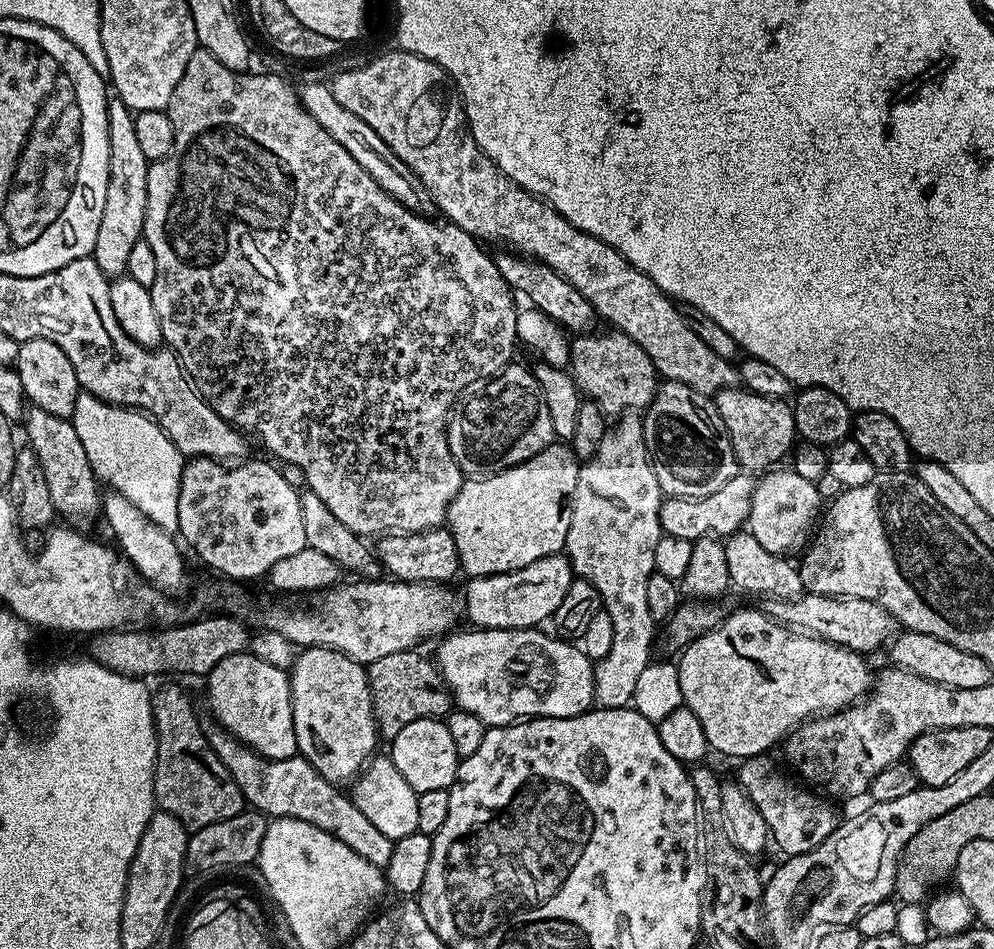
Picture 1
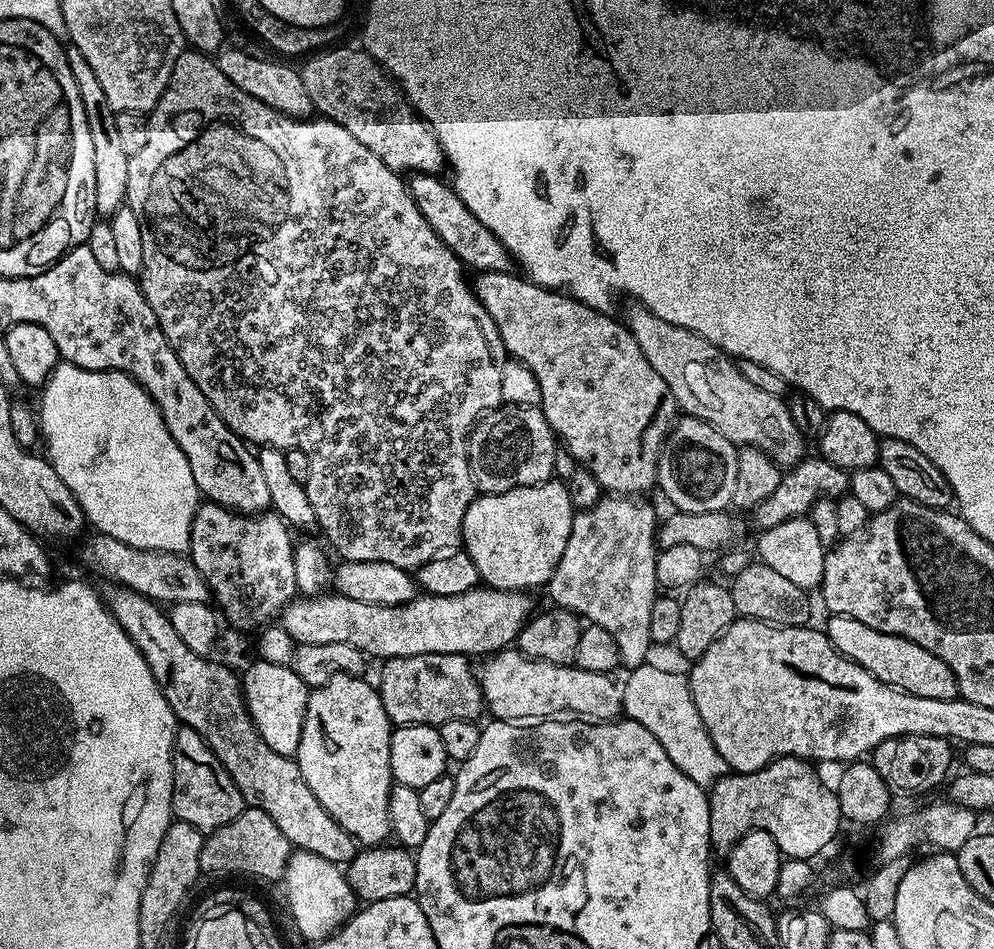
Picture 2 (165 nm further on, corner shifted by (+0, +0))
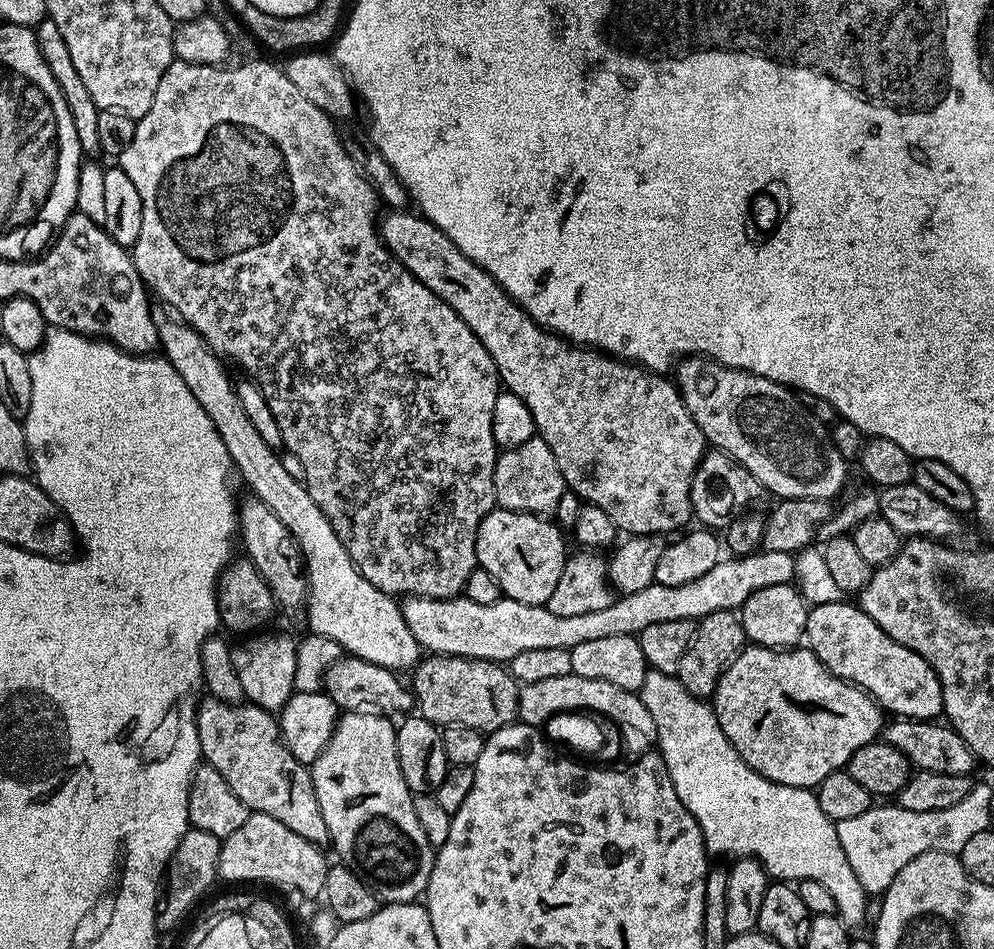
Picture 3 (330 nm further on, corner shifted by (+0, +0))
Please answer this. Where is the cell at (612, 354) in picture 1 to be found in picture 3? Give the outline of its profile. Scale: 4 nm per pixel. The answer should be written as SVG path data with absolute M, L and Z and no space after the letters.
M392 210L387 214L389 216L385 220L383 217L379 221L378 227L380 238L383 240L385 248L388 249L388 253L402 267L410 270L410 274L414 274L414 278L418 278L418 282L422 282L430 291L438 294L438 298L442 298L442 302L446 302L446 306L450 306L450 310L454 310L454 314L458 314L462 318L462 322L466 322L466 326L470 326L470 330L474 330L478 342L482 342L482 346L486 346L490 358L494 358L494 366L496 367L496 373L500 375L501 385L507 391L513 392L518 398L522 398L522 402L526 402L526 406L536 423L539 439L544 440L546 446L550 446L550 454L554 454L554 462L558 462L558 470L562 470L562 478L567 491L580 497L585 504L593 504L598 506L598 510L610 514L610 518L615 522L617 529L628 536L664 536L669 534L668 532L676 534L687 529L689 527L688 520L693 519L690 486L696 468L704 457L706 441L698 422L694 422L690 410L686 410L684 400L680 396L680 389L676 387L675 383L667 375L650 372L638 364L633 364L627 360L618 360L616 357L609 356L595 348L577 346L565 340L564 337L548 331L541 324L536 324L534 318L530 318L530 314L523 312L520 306L508 297L506 290L502 290L499 282L489 272L482 270L482 266L478 266L470 258L466 258L466 254L462 254L462 250L458 250L458 246L454 246L454 242L450 242L446 233L438 230L438 226L434 226L429 220L424 219L423 216L412 210Z

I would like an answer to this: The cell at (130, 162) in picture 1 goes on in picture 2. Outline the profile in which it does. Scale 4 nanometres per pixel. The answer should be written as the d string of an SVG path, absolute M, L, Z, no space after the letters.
M77 48L67 49L68 61L78 82L78 92L82 94L82 102L86 110L86 122L90 126L90 138L94 138L94 180L96 182L96 210L101 217L111 218L119 208L125 207L128 199L128 183L130 182L130 162L126 154L126 146L122 146L122 134L118 134L116 112L106 102L106 94L98 82L94 70L90 70L90 62L82 58Z

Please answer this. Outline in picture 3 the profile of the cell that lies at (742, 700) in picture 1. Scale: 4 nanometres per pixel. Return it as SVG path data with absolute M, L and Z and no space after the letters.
M745 646L720 675L710 703L722 734L730 738L745 762L767 780L795 788L815 789L831 772L841 771L859 748L881 735L886 723L885 713L868 693L826 670L807 646L787 650Z

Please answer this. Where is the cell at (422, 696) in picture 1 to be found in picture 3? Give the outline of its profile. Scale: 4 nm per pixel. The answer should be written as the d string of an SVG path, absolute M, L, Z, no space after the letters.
M432 654L421 659L411 676L414 704L416 700L420 707L417 708L419 715L431 724L474 726L474 730L487 734L497 732L517 719L520 688L509 669L499 663L491 660L467 660L464 656Z

